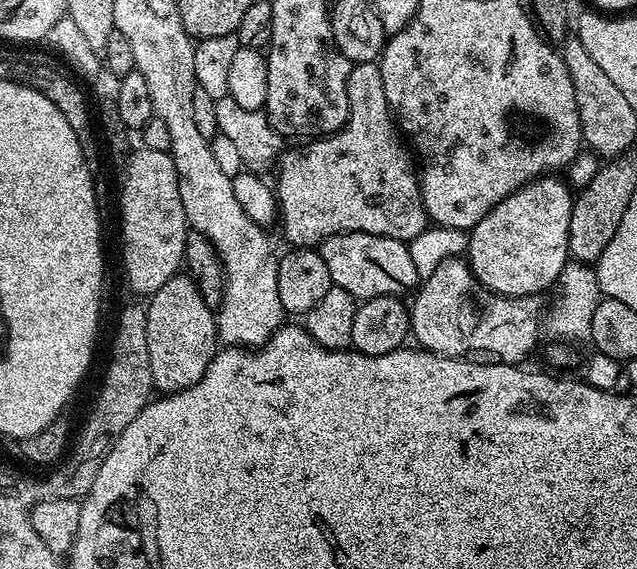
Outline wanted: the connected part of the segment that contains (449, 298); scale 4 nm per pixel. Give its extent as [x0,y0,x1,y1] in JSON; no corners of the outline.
[410,258,542,366]

